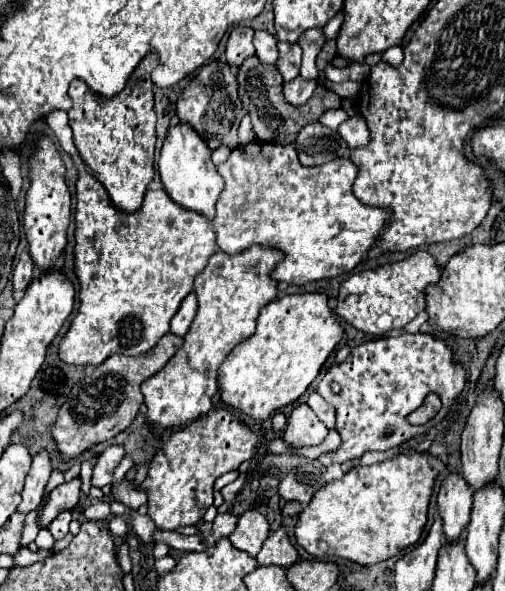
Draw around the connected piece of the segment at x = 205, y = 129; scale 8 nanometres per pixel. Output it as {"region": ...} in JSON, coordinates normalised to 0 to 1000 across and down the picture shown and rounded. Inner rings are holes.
{"region":[[[442,73],[434,76],[430,90],[402,110],[402,117],[394,117],[382,137],[362,151],[358,164],[350,168],[350,195],[362,208],[382,212],[382,218],[410,239],[418,252],[434,245],[453,245],[457,252],[465,252],[473,245],[469,215],[485,188],[481,188],[481,174],[469,154],[469,127],[450,110]]]}

